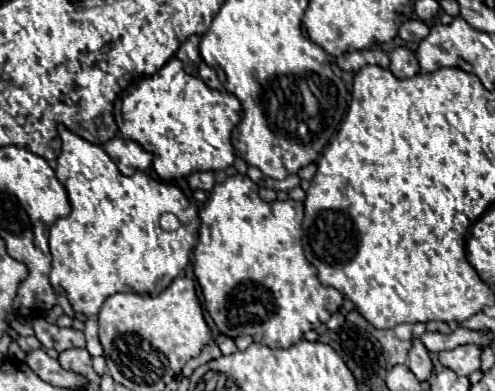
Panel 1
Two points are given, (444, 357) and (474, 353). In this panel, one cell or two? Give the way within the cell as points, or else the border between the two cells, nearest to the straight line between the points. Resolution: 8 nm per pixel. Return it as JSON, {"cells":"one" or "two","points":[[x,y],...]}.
{"cells":"one","points":[[461,362]]}

